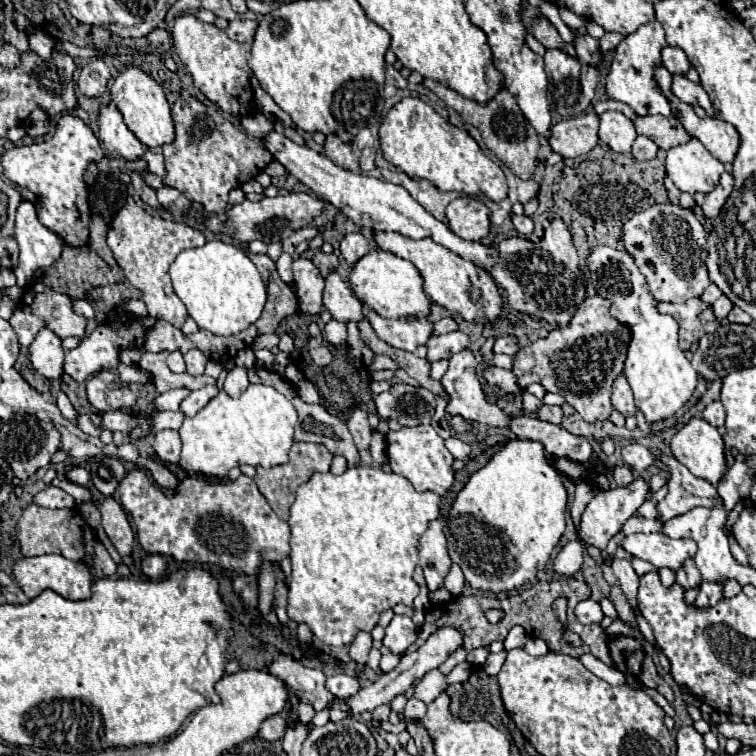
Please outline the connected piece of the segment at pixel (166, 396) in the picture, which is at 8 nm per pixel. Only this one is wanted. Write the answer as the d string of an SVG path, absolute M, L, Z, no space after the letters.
M180 388L180 390L168 390L168 392L160 394L162 396L162 402L160 404L166 404L164 408L178 410L178 406L180 406L182 398L186 398L186 394L188 394L188 390L184 390L184 388Z

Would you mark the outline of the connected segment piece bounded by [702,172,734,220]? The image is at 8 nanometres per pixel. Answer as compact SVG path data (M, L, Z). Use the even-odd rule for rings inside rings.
M724 172L724 174L720 176L718 186L716 186L710 194L706 194L706 202L702 204L702 210L704 210L704 216L706 216L706 218L712 218L712 220L714 220L714 218L720 214L724 202L728 200L728 196L730 196L730 192L732 192L732 184L734 184L732 174L730 174L730 172Z

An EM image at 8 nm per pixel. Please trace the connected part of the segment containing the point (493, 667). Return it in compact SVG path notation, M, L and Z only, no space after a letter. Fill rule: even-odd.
M502 650L502 652L498 652L498 654L490 654L488 660L486 660L486 664L484 664L484 670L486 670L490 676L498 674L500 668L502 668L502 664L506 662L506 656L508 656L508 650Z

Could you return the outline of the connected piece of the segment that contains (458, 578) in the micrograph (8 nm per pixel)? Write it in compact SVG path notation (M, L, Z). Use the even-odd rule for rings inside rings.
M454 564L446 582L444 582L444 588L448 588L452 592L452 596L458 596L458 594L462 594L462 586L464 586L464 574L462 574L460 566Z

